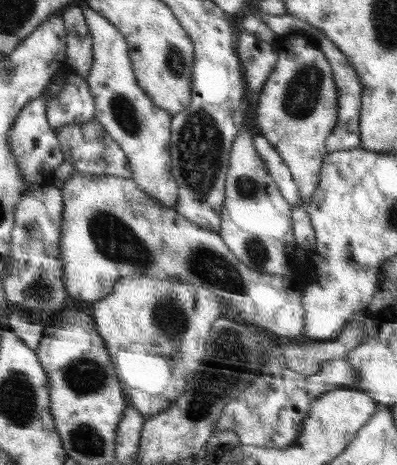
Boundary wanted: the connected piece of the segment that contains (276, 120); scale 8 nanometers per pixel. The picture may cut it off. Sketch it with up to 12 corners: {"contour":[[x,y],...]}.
{"contour":[[307,34],[272,42],[255,109],[304,204],[319,183],[337,88]]}

